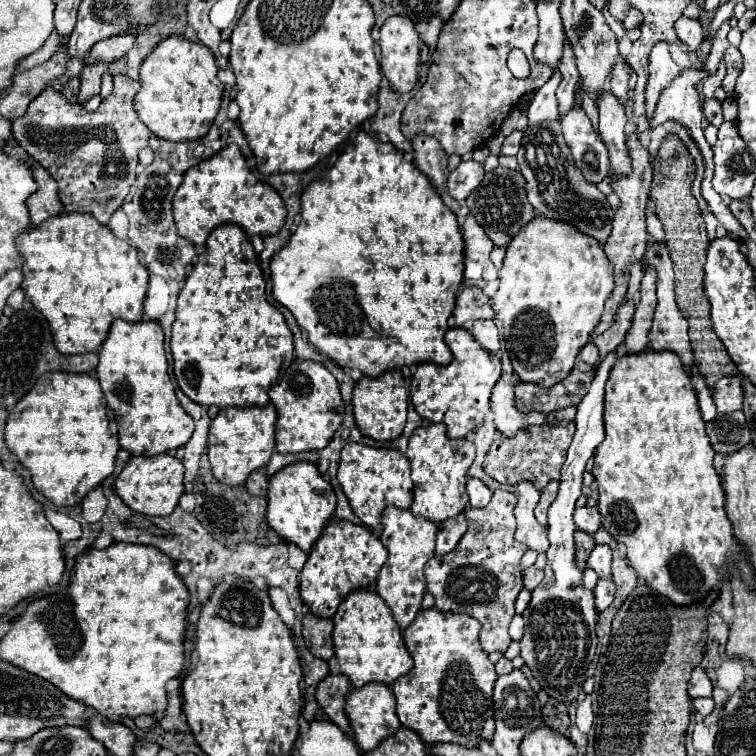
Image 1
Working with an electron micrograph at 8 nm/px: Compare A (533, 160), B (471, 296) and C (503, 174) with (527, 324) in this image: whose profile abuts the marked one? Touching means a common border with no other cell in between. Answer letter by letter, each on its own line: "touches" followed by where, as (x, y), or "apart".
A: touches (569, 226)
B: touches (491, 307)
C: touches (520, 229)

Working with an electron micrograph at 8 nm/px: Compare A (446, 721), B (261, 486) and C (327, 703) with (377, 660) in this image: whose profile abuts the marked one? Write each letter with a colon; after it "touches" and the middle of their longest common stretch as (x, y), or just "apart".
A: touches (409, 655)
B: apart
C: touches (347, 679)

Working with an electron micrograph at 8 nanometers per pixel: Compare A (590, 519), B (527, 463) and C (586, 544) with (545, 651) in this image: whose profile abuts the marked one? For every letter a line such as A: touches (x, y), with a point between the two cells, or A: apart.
A: touches (574, 519)
B: touches (566, 450)
C: touches (575, 551)

